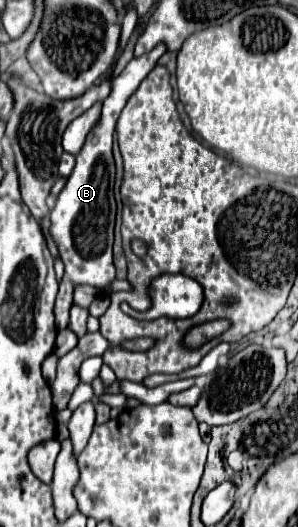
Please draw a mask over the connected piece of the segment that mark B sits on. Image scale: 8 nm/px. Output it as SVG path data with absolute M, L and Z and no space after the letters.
M156 45L146 55L134 57L120 75L110 79L110 95L102 101L100 119L86 137L82 151L76 155L76 165L66 179L64 189L58 195L58 201L50 213L50 233L58 243L60 257L64 263L64 279L59 285L54 305L55 323L58 330L68 327L70 309L73 305L73 290L80 285L92 285L100 291L106 291L110 283L116 279L116 269L112 261L112 241L114 241L114 219L116 219L116 205L112 195L114 183L114 157L112 157L112 141L114 141L114 127L124 109L128 97L138 89L142 79L152 71L156 61L166 53L166 45Z

